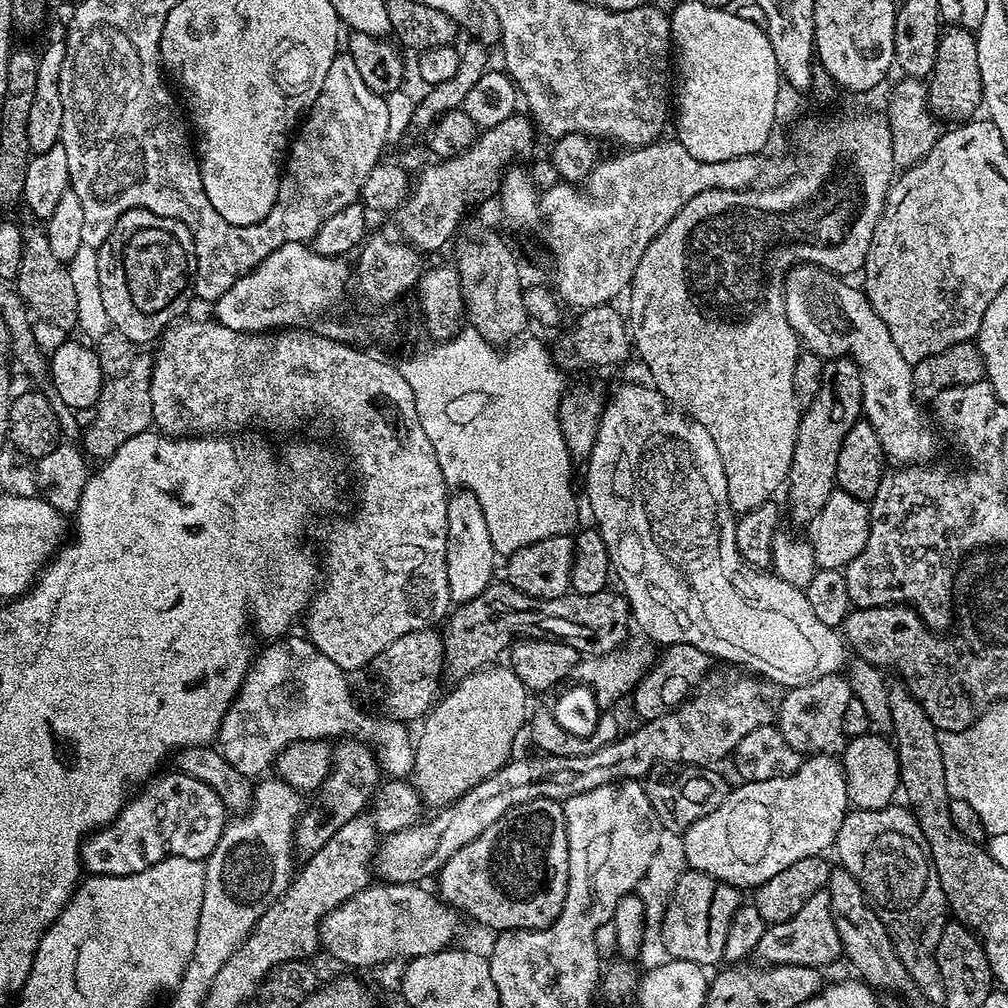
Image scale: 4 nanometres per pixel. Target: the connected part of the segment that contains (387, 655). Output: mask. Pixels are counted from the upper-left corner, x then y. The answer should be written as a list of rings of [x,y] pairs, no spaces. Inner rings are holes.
[[[435,627],[423,628],[422,630],[414,630],[410,634],[402,634],[402,638],[394,638],[394,642],[390,642],[390,646],[386,646],[386,650],[382,650],[376,657],[373,658],[371,665],[371,671],[376,671],[376,676],[380,679],[380,684],[384,687],[384,708],[389,717],[393,720],[403,720],[405,722],[411,722],[411,720],[419,721],[421,718],[428,715],[432,711],[438,697],[441,695],[442,687],[440,688],[440,676],[442,680],[442,673],[444,672],[444,637]]]

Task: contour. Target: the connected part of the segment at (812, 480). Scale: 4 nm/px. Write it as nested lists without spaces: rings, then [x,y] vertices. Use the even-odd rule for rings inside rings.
[[[846,356],[829,359],[822,370],[822,386],[818,386],[818,395],[808,408],[801,411],[794,442],[794,458],[786,481],[786,512],[792,515],[794,523],[811,525],[826,505],[826,500],[836,488],[838,450],[842,450],[842,438],[846,438],[856,421],[861,419],[863,407],[860,367]]]

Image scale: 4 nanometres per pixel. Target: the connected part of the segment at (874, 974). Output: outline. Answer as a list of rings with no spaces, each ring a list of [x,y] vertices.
[[[836,866],[830,874],[826,890],[830,894],[830,914],[834,918],[834,930],[838,930],[838,938],[844,947],[843,955],[846,960],[848,956],[849,962],[860,971],[857,972],[859,979],[873,989],[882,988],[892,992],[888,994],[895,994],[905,1001],[919,1001],[921,994],[916,989],[914,978],[910,978],[906,966],[902,966],[902,958],[898,958],[886,926],[869,904],[859,882],[849,872],[844,871],[843,867]]]

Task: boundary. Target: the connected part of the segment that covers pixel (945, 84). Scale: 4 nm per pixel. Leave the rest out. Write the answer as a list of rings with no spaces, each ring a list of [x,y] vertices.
[[[948,26],[941,31],[936,61],[932,67],[932,75],[926,84],[928,90],[928,107],[937,117],[945,121],[964,122],[977,115],[976,107],[981,107],[984,99],[984,87],[982,86],[982,74],[978,70],[978,50],[976,49],[975,35],[969,29]]]

